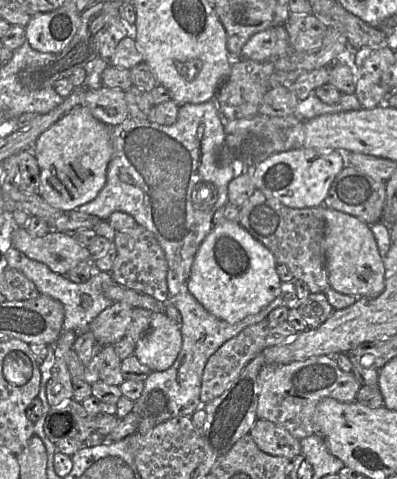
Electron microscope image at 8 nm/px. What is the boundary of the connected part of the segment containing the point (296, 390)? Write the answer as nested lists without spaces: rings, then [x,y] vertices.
[[[326,355],[284,365],[265,364],[258,377],[257,419],[270,421],[299,440],[317,434],[314,415],[316,406],[322,399],[333,398],[342,403],[352,403],[356,401],[357,393],[362,387],[352,372],[343,372],[334,356]]]

